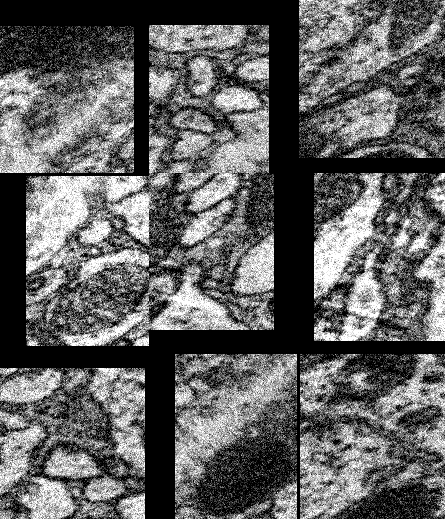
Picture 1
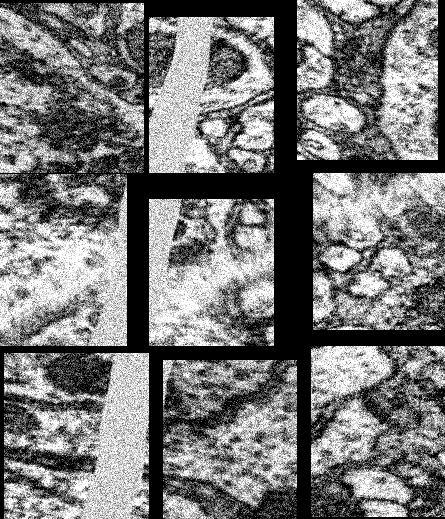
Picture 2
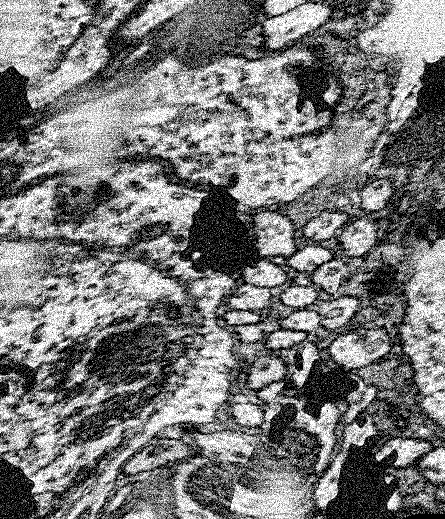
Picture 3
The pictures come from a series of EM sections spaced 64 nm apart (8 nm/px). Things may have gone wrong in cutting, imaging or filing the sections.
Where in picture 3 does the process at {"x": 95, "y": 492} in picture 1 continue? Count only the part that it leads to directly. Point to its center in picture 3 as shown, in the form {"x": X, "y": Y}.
{"x": 443, "y": 466}

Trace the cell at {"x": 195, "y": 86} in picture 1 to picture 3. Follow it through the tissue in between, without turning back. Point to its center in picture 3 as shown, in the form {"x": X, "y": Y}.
{"x": 276, "y": 233}

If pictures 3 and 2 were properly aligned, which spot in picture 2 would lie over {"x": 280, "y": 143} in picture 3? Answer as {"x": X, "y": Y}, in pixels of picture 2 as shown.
{"x": 351, "y": 393}

